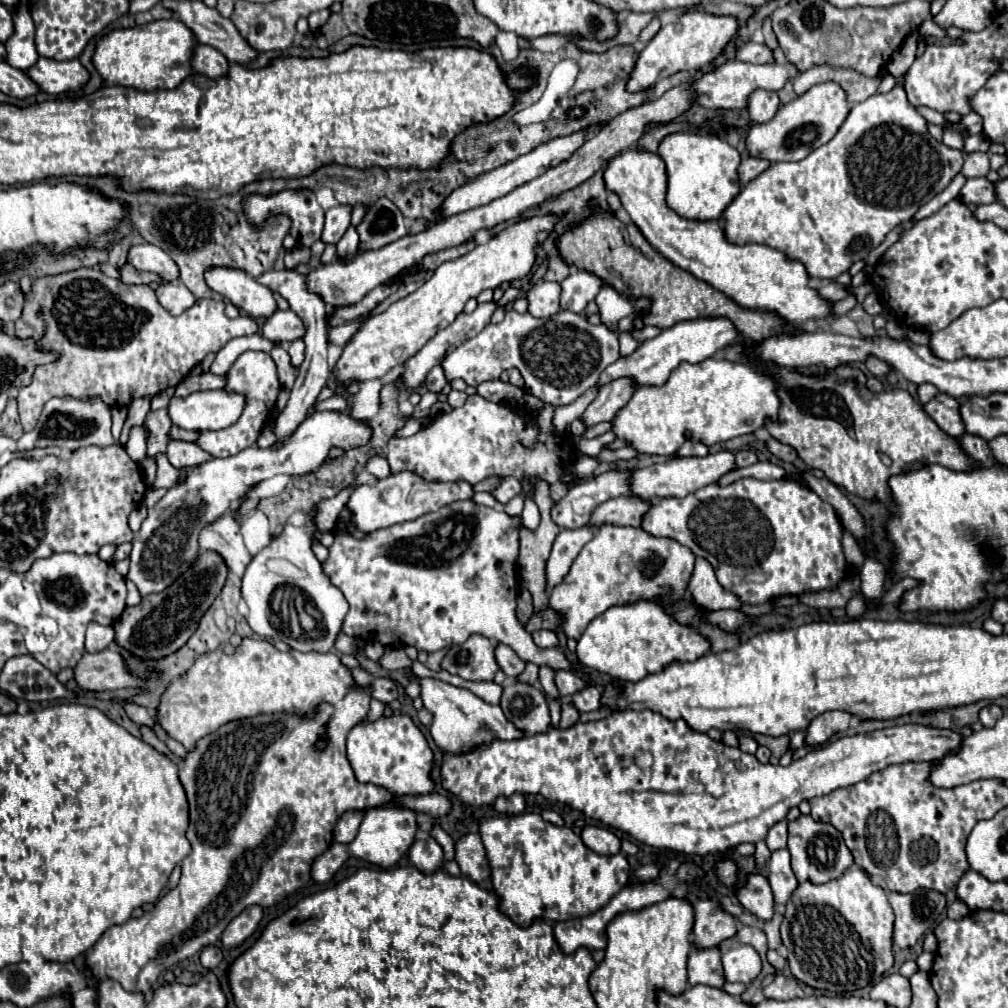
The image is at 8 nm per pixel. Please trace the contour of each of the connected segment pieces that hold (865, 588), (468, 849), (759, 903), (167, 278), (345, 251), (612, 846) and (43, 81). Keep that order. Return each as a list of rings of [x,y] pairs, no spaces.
[[[866,559],[862,571],[860,571],[860,579],[862,579],[862,595],[878,601],[882,591],[884,591],[884,581],[886,573],[884,573],[884,565],[876,559]]]
[[[468,833],[456,841],[454,847],[454,859],[462,871],[464,877],[472,879],[474,883],[482,883],[490,877],[490,865],[484,855],[484,845],[480,841],[480,835]]]
[[[762,875],[748,877],[748,885],[738,891],[738,901],[762,921],[770,921],[774,915],[772,889]]]
[[[150,243],[134,245],[128,253],[128,261],[140,271],[152,271],[160,275],[164,283],[172,283],[180,277],[180,271],[174,259],[168,253],[164,253],[160,247],[154,247]]]
[[[350,227],[344,237],[336,243],[336,257],[350,257],[356,253],[356,245],[358,245],[358,233],[354,227]]]
[[[588,825],[582,829],[582,841],[588,849],[598,855],[616,855],[620,853],[620,839],[608,827]]]
[[[40,57],[36,65],[28,69],[28,77],[46,93],[68,93],[78,91],[88,81],[88,71],[80,65],[78,59],[72,61],[54,61]]]

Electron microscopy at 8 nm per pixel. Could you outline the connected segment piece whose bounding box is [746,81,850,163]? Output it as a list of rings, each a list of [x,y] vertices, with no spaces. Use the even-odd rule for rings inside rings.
[[[832,81],[814,85],[804,95],[782,105],[768,123],[754,123],[746,137],[746,151],[750,157],[766,159],[770,163],[802,161],[810,151],[828,143],[836,135],[848,111],[850,105],[846,103],[846,93],[840,89],[840,85]]]

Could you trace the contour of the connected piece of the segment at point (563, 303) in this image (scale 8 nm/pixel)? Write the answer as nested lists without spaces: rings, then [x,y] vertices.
[[[572,269],[570,275],[560,283],[560,307],[574,313],[582,313],[588,301],[592,301],[598,295],[602,285],[604,283],[596,275],[582,269]]]

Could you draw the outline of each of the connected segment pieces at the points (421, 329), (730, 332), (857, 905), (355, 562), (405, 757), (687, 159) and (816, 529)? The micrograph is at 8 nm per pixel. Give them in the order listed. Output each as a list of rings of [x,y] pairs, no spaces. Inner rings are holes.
[[[554,215],[524,219],[492,237],[486,245],[476,245],[460,259],[442,263],[434,271],[432,279],[424,281],[414,293],[392,303],[386,311],[362,323],[362,327],[344,345],[342,355],[334,365],[336,381],[348,387],[354,381],[382,379],[392,367],[402,365],[412,355],[416,355],[440,329],[448,327],[470,297],[478,297],[478,293],[484,289],[496,289],[504,281],[526,277],[534,265],[538,243],[548,237],[554,223]]]
[[[702,317],[702,319],[692,319],[692,321],[680,321],[674,327],[664,329],[654,339],[648,339],[648,341],[640,343],[640,347],[632,355],[620,357],[616,363],[608,365],[604,369],[604,375],[600,375],[600,383],[598,385],[602,387],[604,383],[616,381],[620,377],[632,379],[636,387],[664,385],[668,381],[668,375],[682,361],[700,363],[700,361],[712,357],[718,349],[726,347],[728,343],[736,343],[736,341],[738,341],[738,331],[730,323],[730,319],[724,319],[724,317]]]
[[[852,865],[840,879],[828,881],[824,885],[812,885],[810,881],[798,885],[798,889],[792,893],[786,905],[780,933],[782,933],[782,943],[788,949],[788,963],[792,975],[814,989],[842,995],[870,985],[894,965],[892,929],[894,929],[894,913],[888,903],[886,891],[874,885],[864,871]]]
[[[456,501],[414,521],[372,531],[364,539],[336,535],[334,543],[328,547],[328,559],[322,563],[322,571],[328,575],[330,583],[344,593],[350,605],[342,631],[362,641],[402,647],[414,645],[418,651],[428,653],[464,643],[470,635],[478,633],[508,645],[522,661],[550,665],[552,669],[572,669],[558,647],[536,647],[530,633],[524,631],[524,625],[516,619],[516,601],[520,593],[516,569],[520,527],[520,517],[512,517],[502,509],[492,509],[474,501]]]
[[[408,715],[360,721],[346,739],[346,755],[360,783],[386,787],[394,795],[426,795],[432,791],[432,751],[426,737]]]
[[[672,133],[660,141],[658,155],[666,163],[668,173],[666,195],[668,207],[686,219],[698,221],[722,219],[724,209],[732,203],[732,199],[740,191],[736,175],[740,165],[740,153],[718,135]]]
[[[744,477],[726,487],[718,483],[706,485],[682,499],[656,499],[640,527],[650,535],[676,539],[696,557],[706,559],[714,567],[718,583],[734,593],[742,605],[760,605],[782,595],[834,589],[844,577],[852,575],[842,553],[842,527],[834,507],[794,479],[758,481]]]

